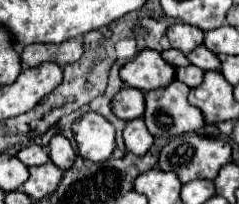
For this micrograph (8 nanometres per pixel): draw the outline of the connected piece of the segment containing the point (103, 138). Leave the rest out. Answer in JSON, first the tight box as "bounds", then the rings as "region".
{"bounds":[73,112,115,162],"region":[[[87,112],[73,124],[77,150],[85,160],[101,162],[113,154],[115,128],[99,114]]]}

